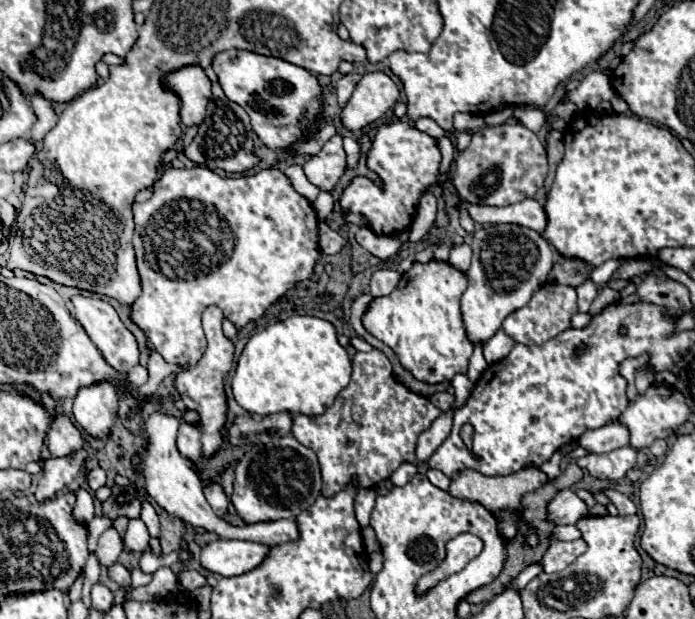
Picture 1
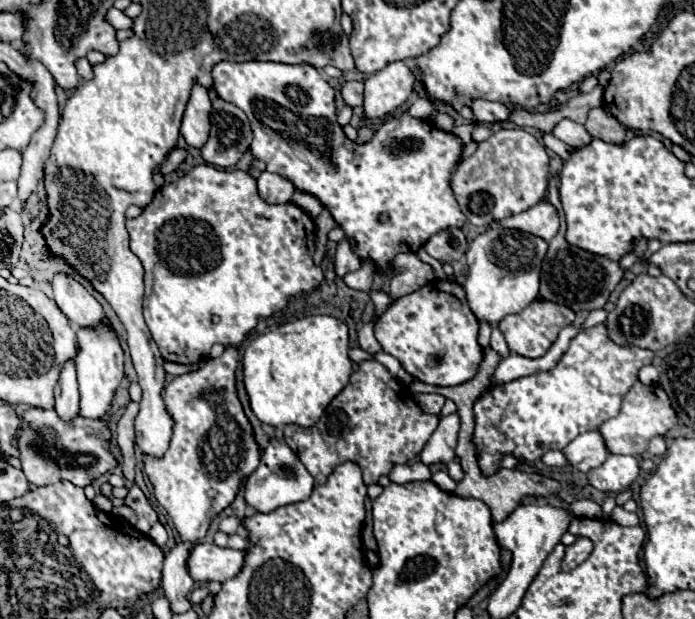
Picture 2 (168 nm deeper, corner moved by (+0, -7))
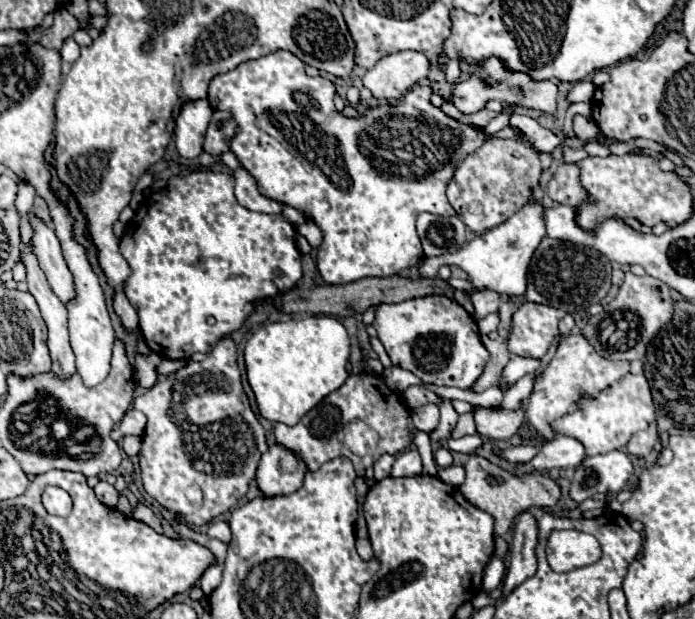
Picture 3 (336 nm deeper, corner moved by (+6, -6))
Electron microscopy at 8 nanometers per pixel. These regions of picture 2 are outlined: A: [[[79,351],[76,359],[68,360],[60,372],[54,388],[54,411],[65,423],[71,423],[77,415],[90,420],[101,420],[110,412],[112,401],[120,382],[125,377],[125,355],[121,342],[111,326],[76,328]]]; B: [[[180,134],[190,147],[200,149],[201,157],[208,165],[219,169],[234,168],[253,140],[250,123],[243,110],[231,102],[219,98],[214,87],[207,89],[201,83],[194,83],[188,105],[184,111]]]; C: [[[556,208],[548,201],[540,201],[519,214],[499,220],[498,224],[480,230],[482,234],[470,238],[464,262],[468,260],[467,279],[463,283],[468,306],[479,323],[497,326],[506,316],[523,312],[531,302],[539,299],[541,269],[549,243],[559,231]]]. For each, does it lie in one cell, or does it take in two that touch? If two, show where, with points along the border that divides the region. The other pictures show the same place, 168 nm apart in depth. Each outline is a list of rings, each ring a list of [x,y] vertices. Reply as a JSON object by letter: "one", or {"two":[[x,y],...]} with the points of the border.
{"A":{"two":[[73,360],[78,387],[79,414]]},"B":{"two":[[209,89],[210,128],[207,139],[198,148]]},"C":{"two":[[498,224],[506,228],[528,231],[538,235],[548,243]]}}

